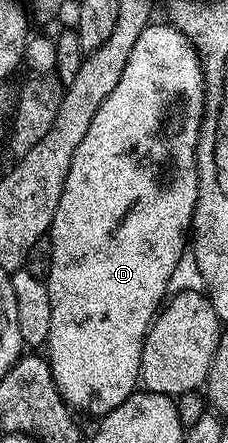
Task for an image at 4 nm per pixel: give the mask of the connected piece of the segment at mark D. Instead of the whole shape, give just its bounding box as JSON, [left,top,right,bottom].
[44,24,206,419]

